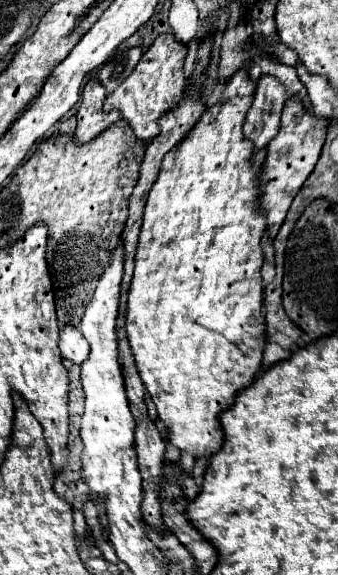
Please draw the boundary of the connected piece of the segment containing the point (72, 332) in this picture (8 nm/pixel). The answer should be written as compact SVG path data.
M63 327L61 329L59 349L61 349L61 357L75 363L75 365L81 365L89 357L89 343L77 327Z

